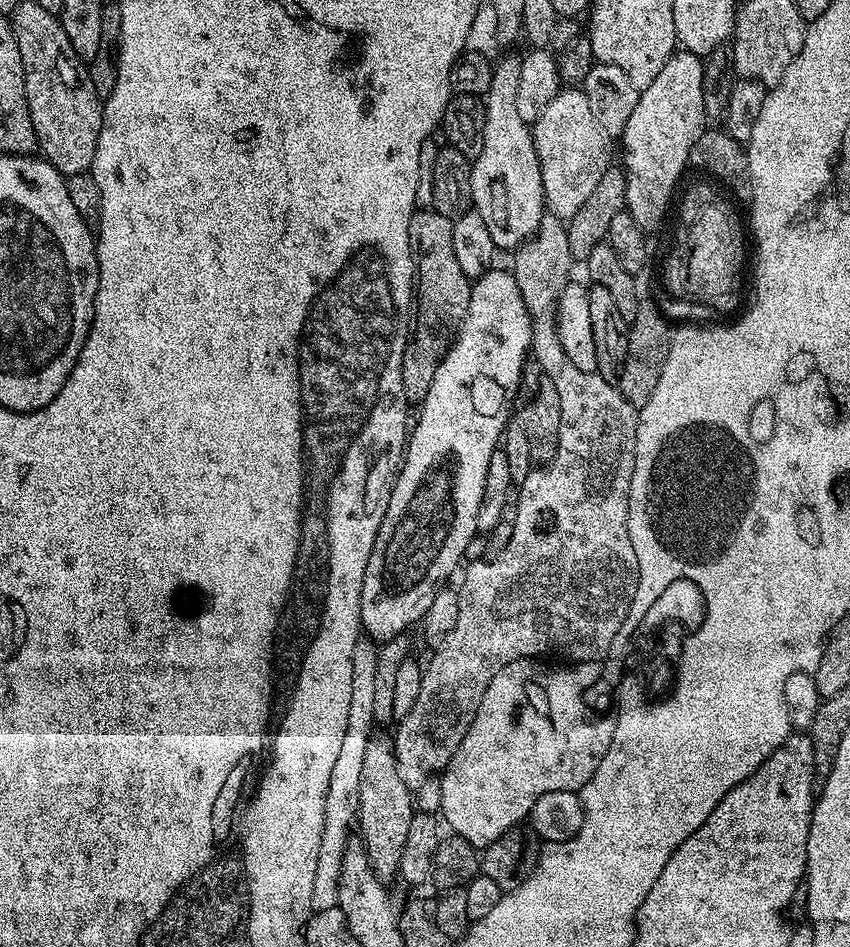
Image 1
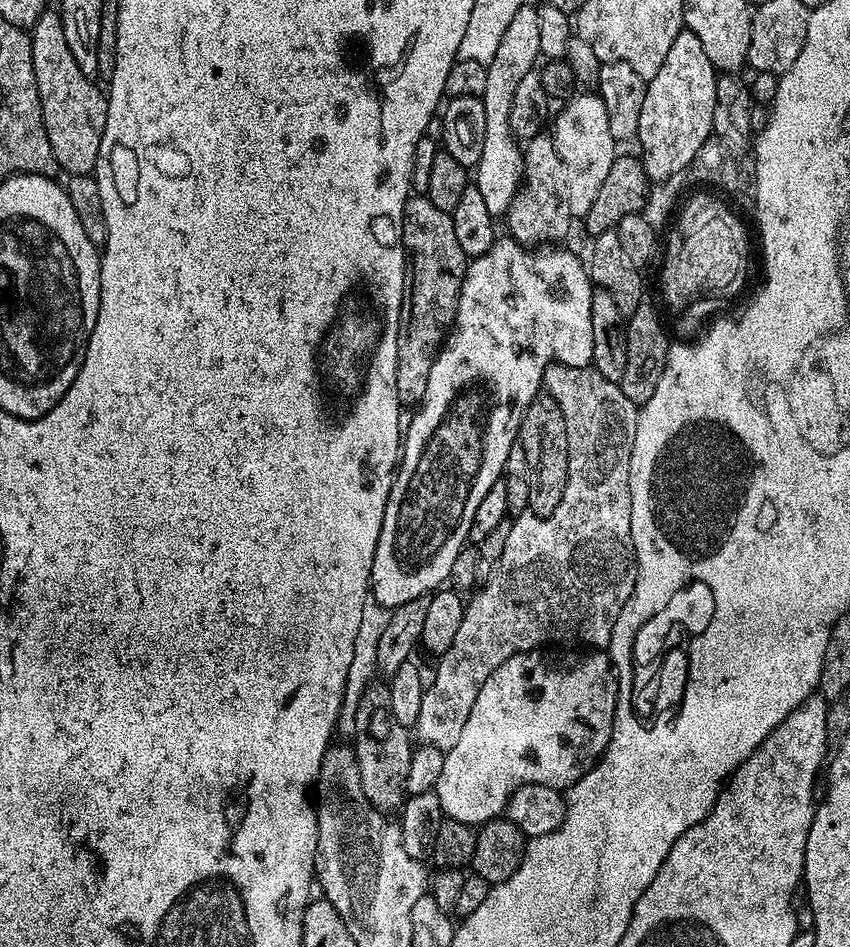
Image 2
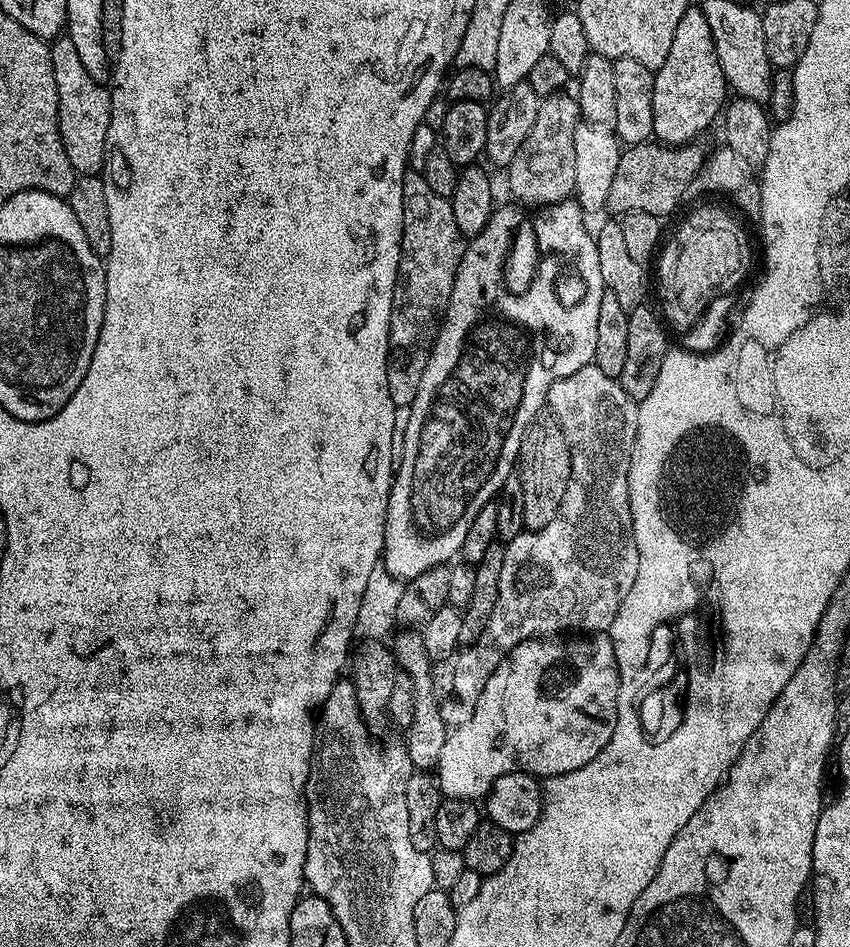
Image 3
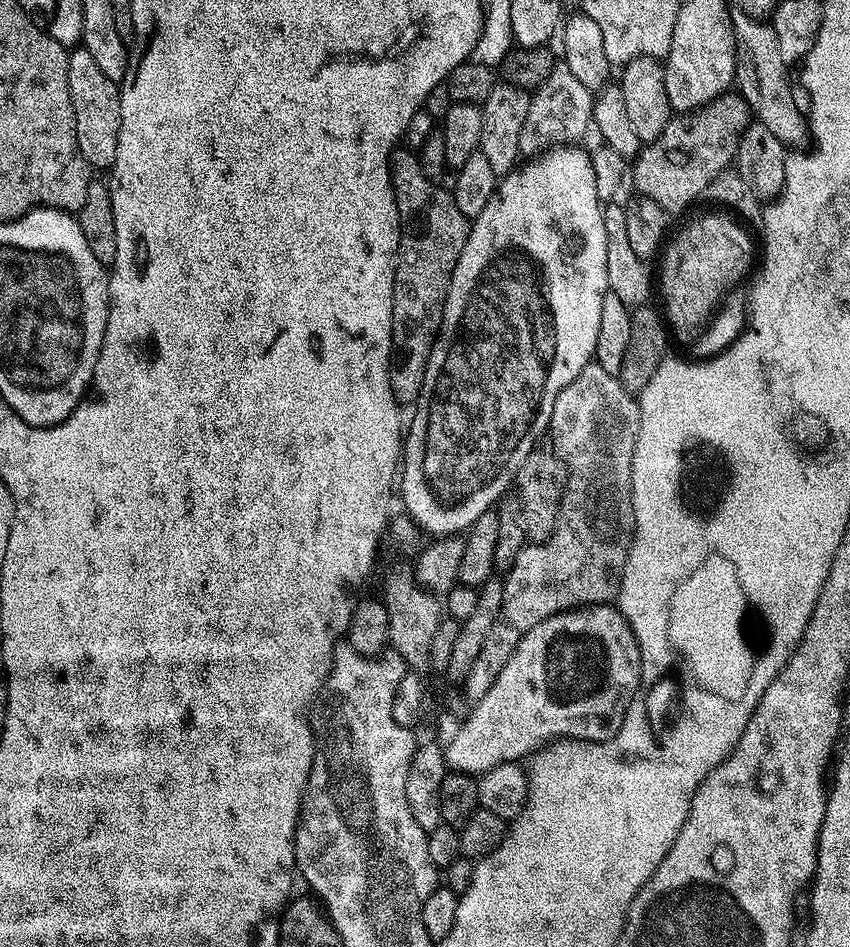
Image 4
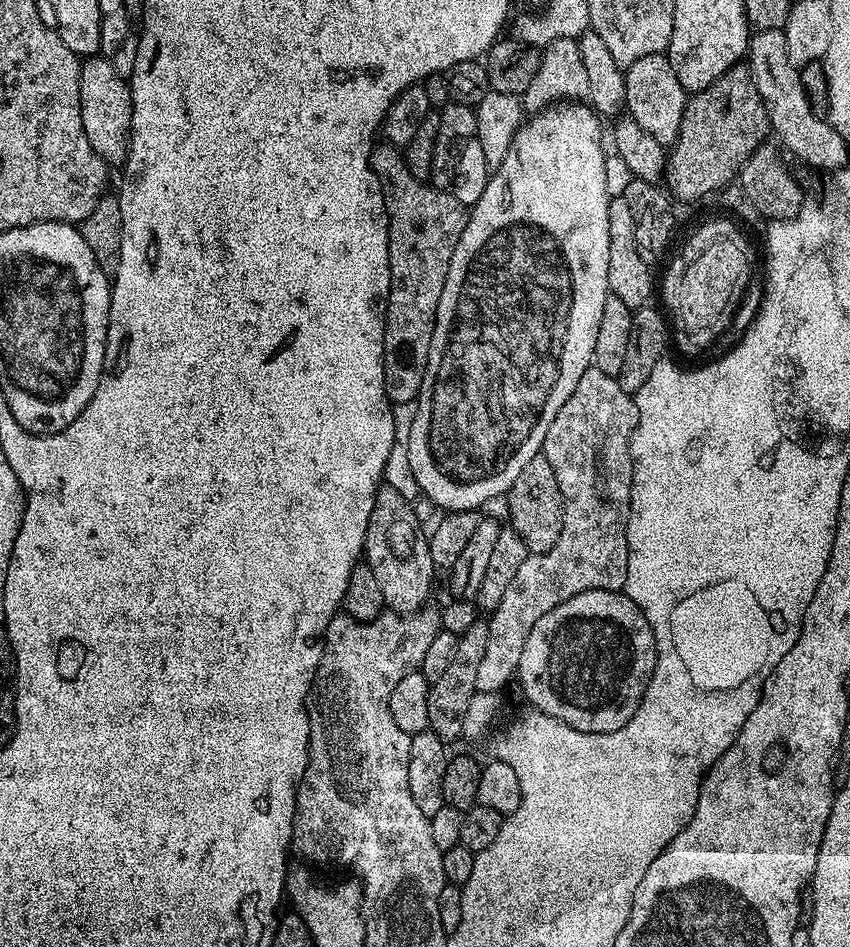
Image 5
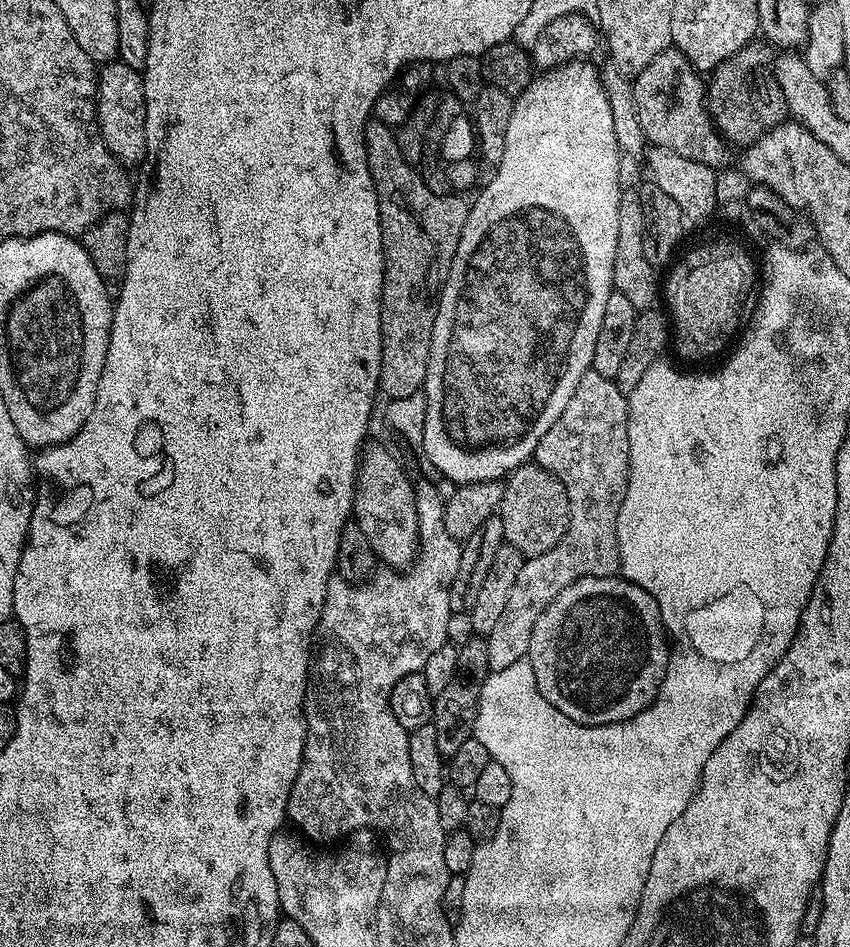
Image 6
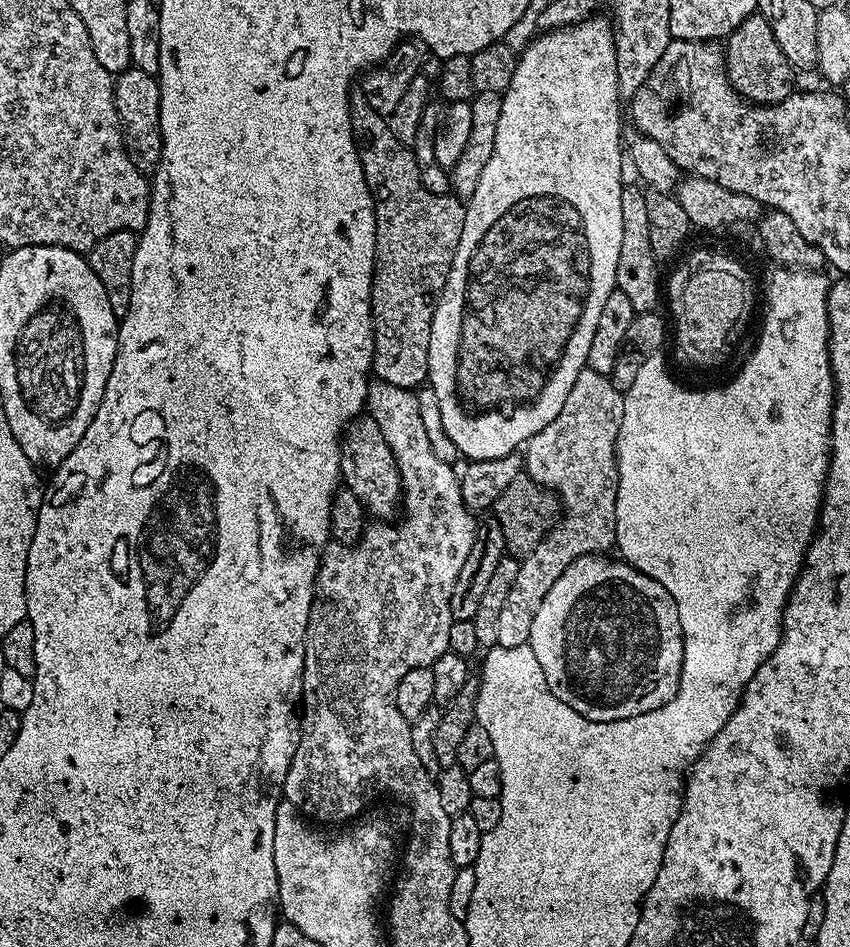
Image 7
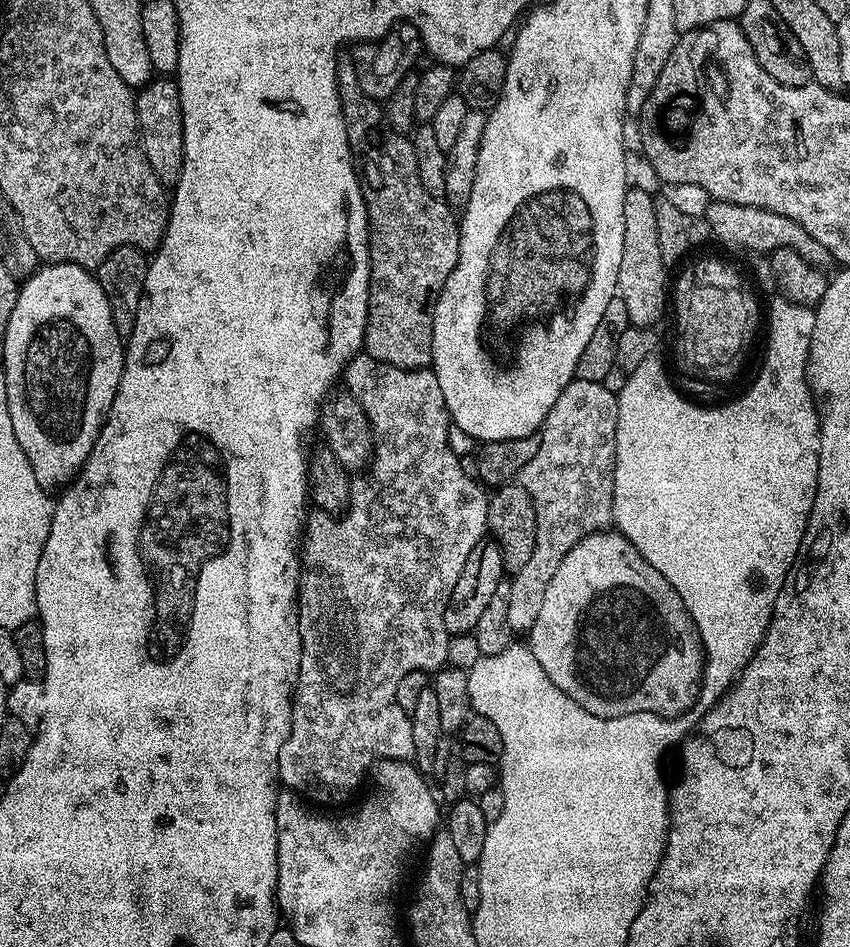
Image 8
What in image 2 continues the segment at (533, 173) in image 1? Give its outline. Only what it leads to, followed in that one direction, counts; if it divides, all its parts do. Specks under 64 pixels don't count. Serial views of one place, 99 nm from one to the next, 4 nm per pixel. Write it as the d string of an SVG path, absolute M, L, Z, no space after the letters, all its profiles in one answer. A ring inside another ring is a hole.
M530 6L525 9L524 17L528 26L524 26L521 15L512 18L502 36L502 41L488 64L486 85L481 96L485 107L486 137L483 142L482 156L474 169L474 186L481 191L486 206L494 218L505 215L513 198L523 183L524 155L523 149L512 132L509 124L510 109L514 103L515 88L522 82L523 76L535 69L536 60L539 61L541 48L541 34L539 33L536 8Z

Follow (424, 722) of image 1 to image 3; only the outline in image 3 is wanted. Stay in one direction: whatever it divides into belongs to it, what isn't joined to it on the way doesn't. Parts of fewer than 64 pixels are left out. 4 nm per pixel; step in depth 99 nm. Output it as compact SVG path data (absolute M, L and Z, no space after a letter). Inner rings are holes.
M557 94L541 99L534 127L530 129L530 134L526 134L526 142L518 146L518 154L514 154L514 162L510 162L507 166L508 188L512 191L513 198L516 199L513 201L521 205L559 204L575 193L574 134L582 117L577 97L572 94L568 95ZM593 362L582 366L582 370L574 370L574 374L570 374L566 378L558 378L548 391L547 407L550 409L551 415L555 416L562 426L562 430L566 434L566 442L570 446L572 469L566 486L566 494L562 498L562 506L558 506L558 514L554 514L554 522L546 522L546 526L542 526L537 532L522 531L503 545L505 558L502 559L502 574L498 583L498 600L495 603L494 612L490 615L490 620L486 624L486 628L482 630L481 636L472 644L461 647L450 664L452 667L452 700L446 701L445 699L440 705L440 714L448 726L466 722L466 718L470 718L470 714L474 714L474 706L478 702L478 698L482 698L482 690L486 690L486 682L490 682L490 674L494 674L494 670L498 670L498 666L507 658L510 650L522 643L523 640L547 638L555 634L607 633L618 614L618 606L622 606L622 598L626 598L626 594L630 594L630 590L634 586L634 578L638 578L638 546L634 542L634 522L630 514L630 490L628 489L630 458L634 450L634 438L638 434L637 401L630 399L626 390L622 390L617 377L602 374L602 370L598 370L598 366Z

